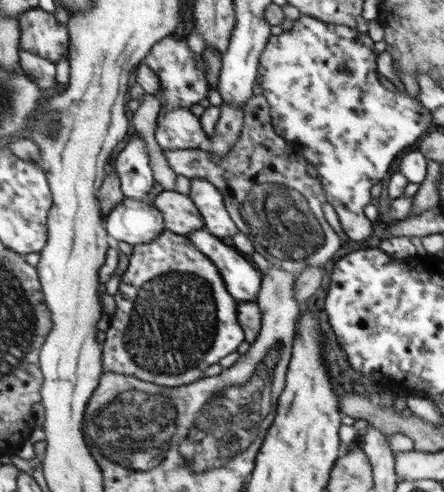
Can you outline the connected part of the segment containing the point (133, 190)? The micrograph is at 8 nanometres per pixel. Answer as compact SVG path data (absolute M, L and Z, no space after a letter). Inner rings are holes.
M134 132L114 158L114 176L120 181L121 191L129 199L149 203L147 195L155 185L149 166L147 145L139 132Z

